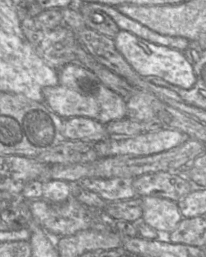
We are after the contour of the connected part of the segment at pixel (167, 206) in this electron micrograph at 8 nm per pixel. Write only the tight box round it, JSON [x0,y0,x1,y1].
[141,196,183,238]

